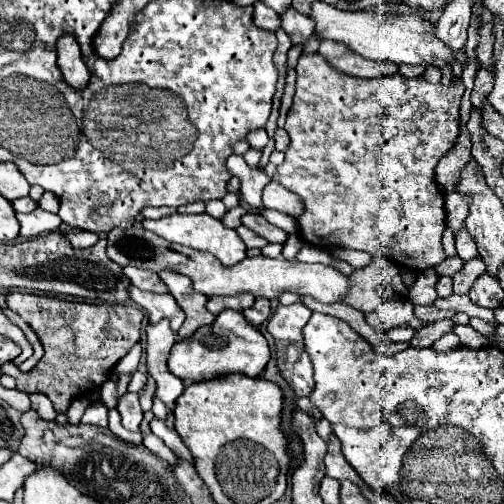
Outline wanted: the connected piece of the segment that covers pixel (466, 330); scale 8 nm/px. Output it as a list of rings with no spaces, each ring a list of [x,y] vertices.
[[[457,325],[453,331],[459,335],[461,345],[465,345],[465,347],[471,347],[471,349],[481,349],[481,347],[489,345],[487,337],[483,337],[483,335],[481,335],[479,331],[475,331],[471,325]]]

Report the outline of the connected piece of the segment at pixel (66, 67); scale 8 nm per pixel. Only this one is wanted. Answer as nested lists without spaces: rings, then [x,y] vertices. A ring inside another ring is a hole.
[[[71,33],[61,35],[57,41],[57,51],[59,51],[59,69],[63,73],[63,79],[69,85],[85,87],[89,83],[91,73],[85,67],[85,63],[81,61],[77,39]]]

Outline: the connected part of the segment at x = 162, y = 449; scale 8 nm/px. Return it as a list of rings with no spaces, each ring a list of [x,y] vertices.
[[[143,435],[143,445],[147,445],[155,455],[159,455],[161,459],[165,459],[171,465],[177,465],[179,459],[175,457],[175,453],[157,437],[157,435]]]

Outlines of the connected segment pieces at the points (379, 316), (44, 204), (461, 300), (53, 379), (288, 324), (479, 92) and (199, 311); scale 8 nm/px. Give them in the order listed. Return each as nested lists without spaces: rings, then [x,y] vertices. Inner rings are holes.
[[[409,299],[381,303],[375,311],[365,315],[367,323],[379,331],[389,331],[393,327],[411,327],[419,329],[423,323],[413,315],[413,305]]]
[[[45,191],[43,197],[39,199],[39,207],[45,209],[45,211],[51,211],[51,213],[57,213],[59,211],[59,199],[53,193]]]
[[[449,295],[445,299],[435,299],[433,303],[437,309],[453,309],[453,311],[463,311],[467,313],[469,317],[479,317],[479,319],[485,319],[485,321],[491,321],[493,319],[493,309],[485,309],[485,307],[479,307],[475,305],[467,295]]]
[[[19,291],[7,295],[7,305],[33,327],[43,343],[45,355],[29,373],[23,373],[13,363],[5,363],[1,371],[15,377],[19,391],[47,395],[57,413],[65,413],[73,399],[97,391],[109,377],[113,365],[125,357],[141,337],[143,311],[135,305],[87,305]]]
[[[295,303],[289,307],[279,305],[267,323],[267,331],[275,339],[283,339],[291,343],[303,341],[303,327],[309,321],[309,317],[311,317],[311,311],[303,303]]]
[[[479,69],[477,79],[475,79],[475,89],[471,93],[471,103],[473,107],[481,107],[489,91],[493,89],[493,71],[491,69]]]
[[[165,271],[165,273],[159,273],[163,283],[169,287],[171,295],[175,297],[175,301],[179,303],[179,307],[185,311],[185,323],[181,325],[179,329],[179,339],[187,339],[191,337],[199,327],[203,325],[211,325],[215,321],[215,315],[207,311],[205,307],[205,301],[207,301],[207,295],[203,293],[197,293],[193,289],[193,283],[189,281],[189,277],[185,275],[179,275],[179,273],[171,273],[171,271]]]

